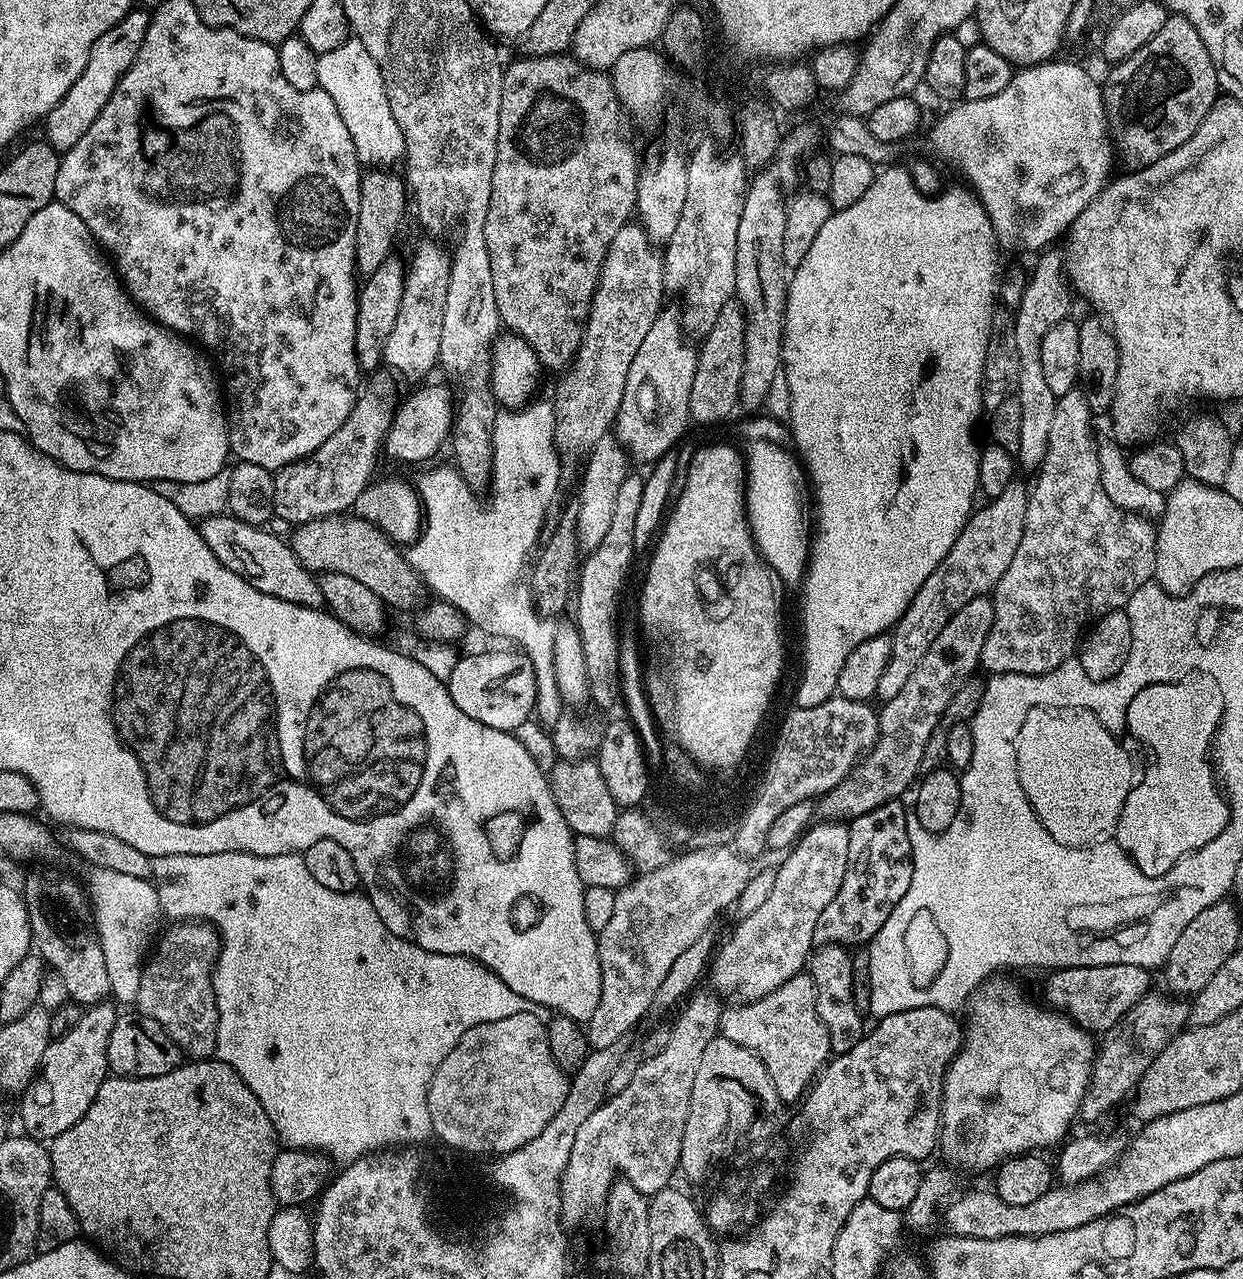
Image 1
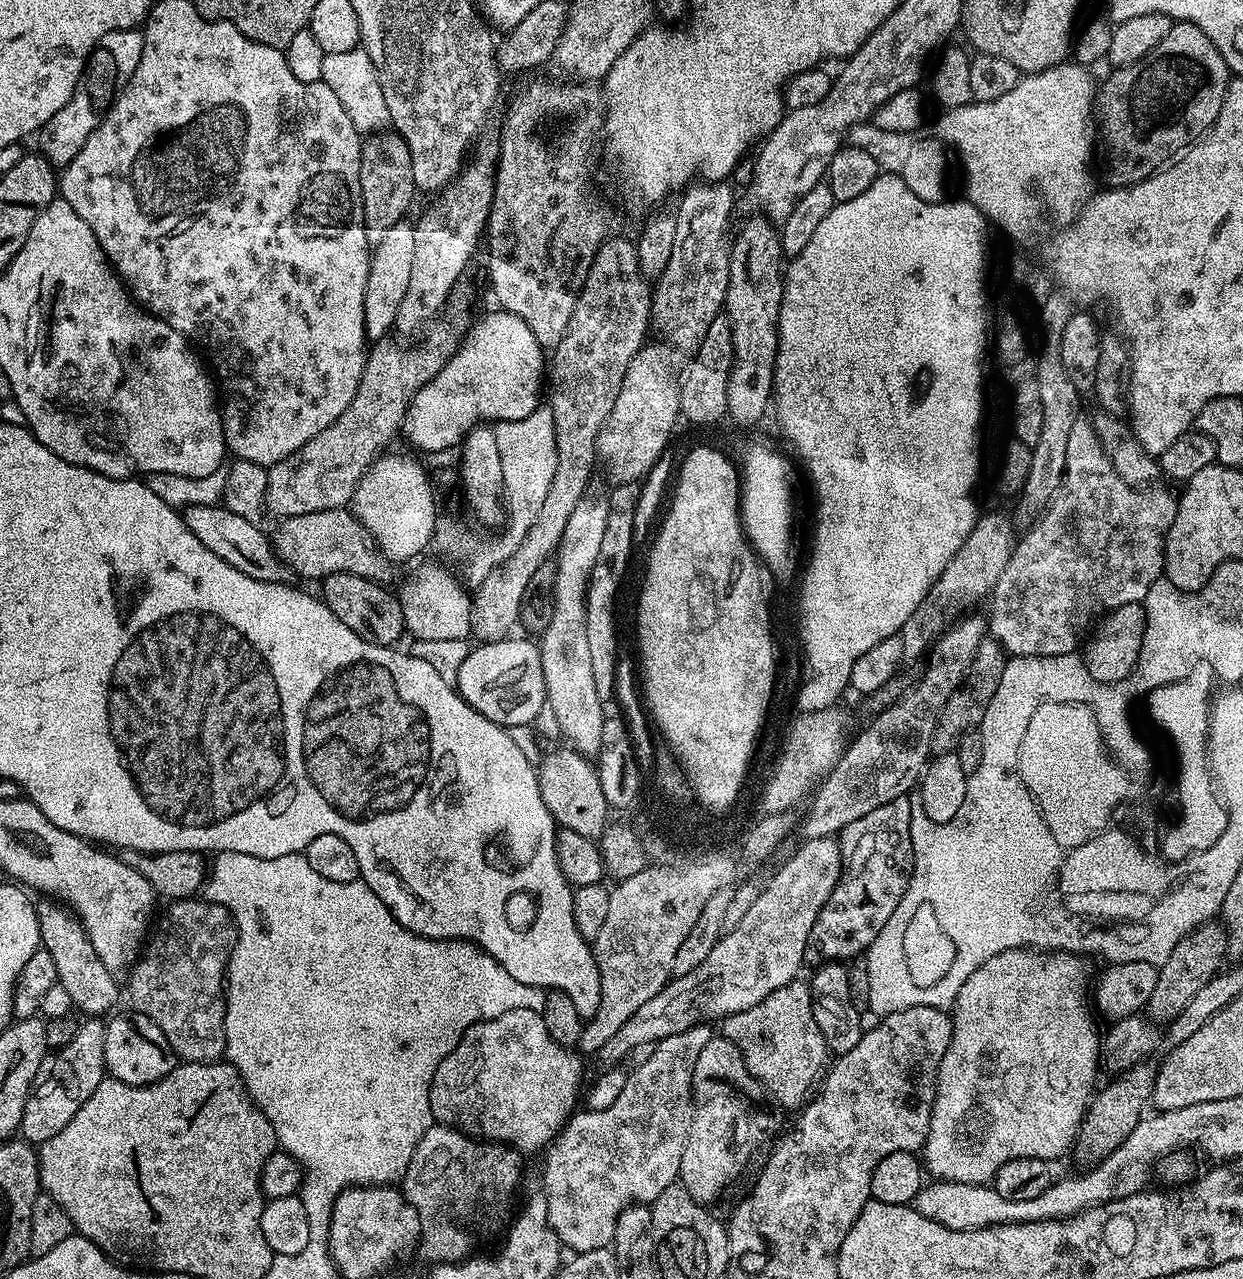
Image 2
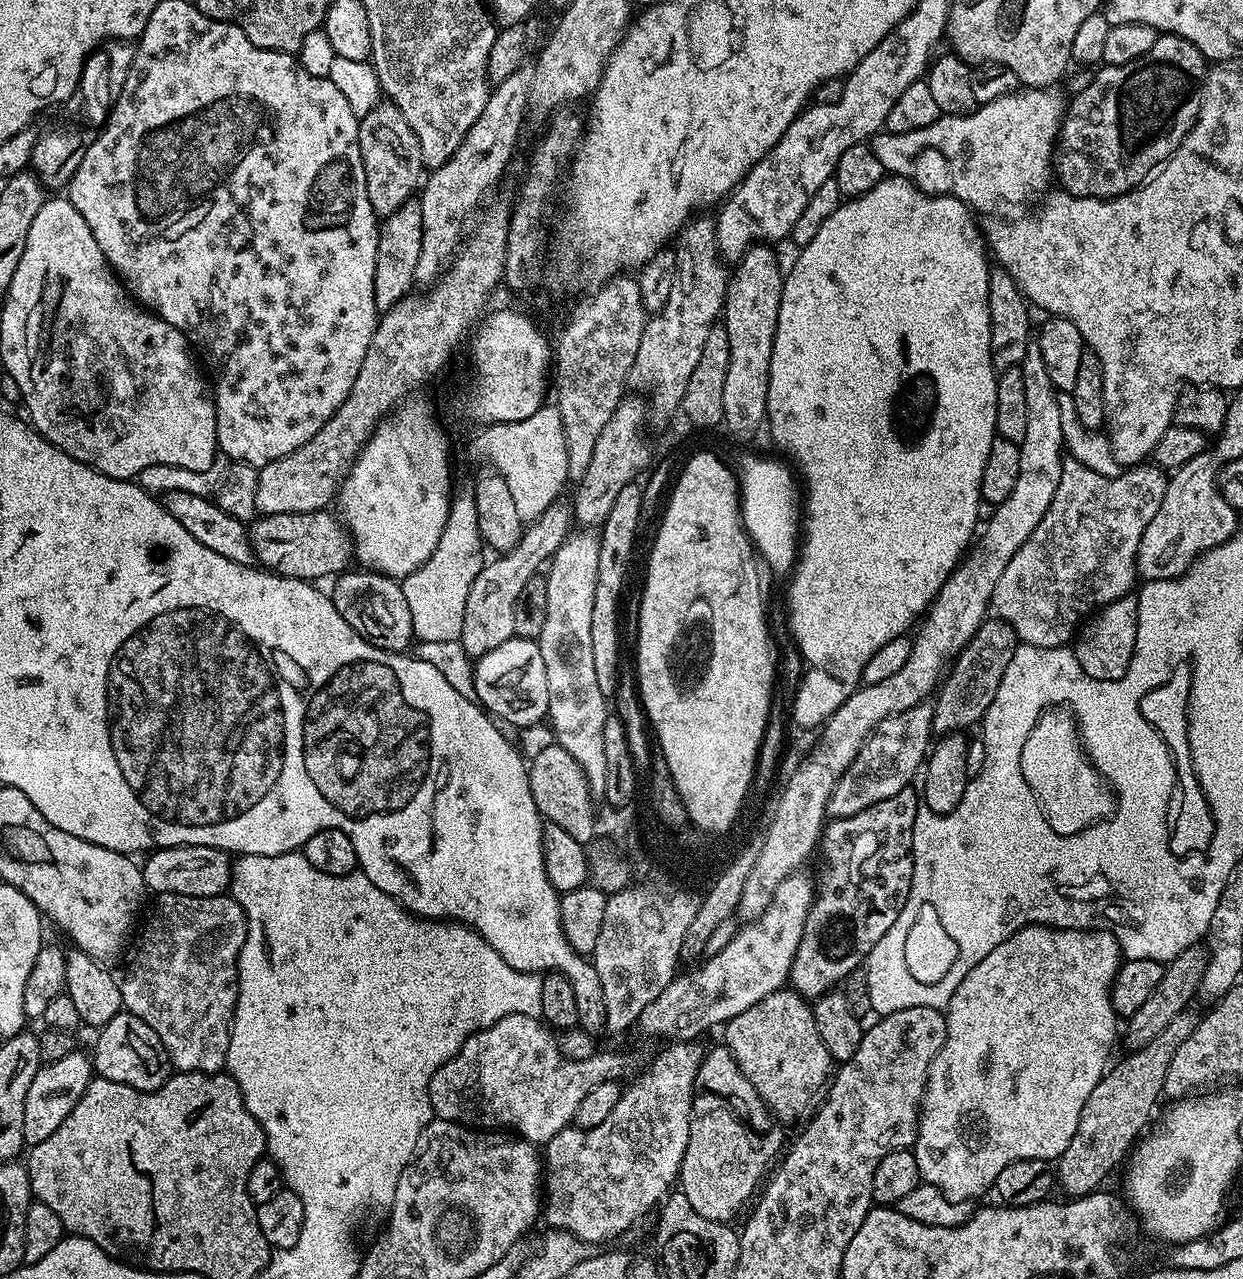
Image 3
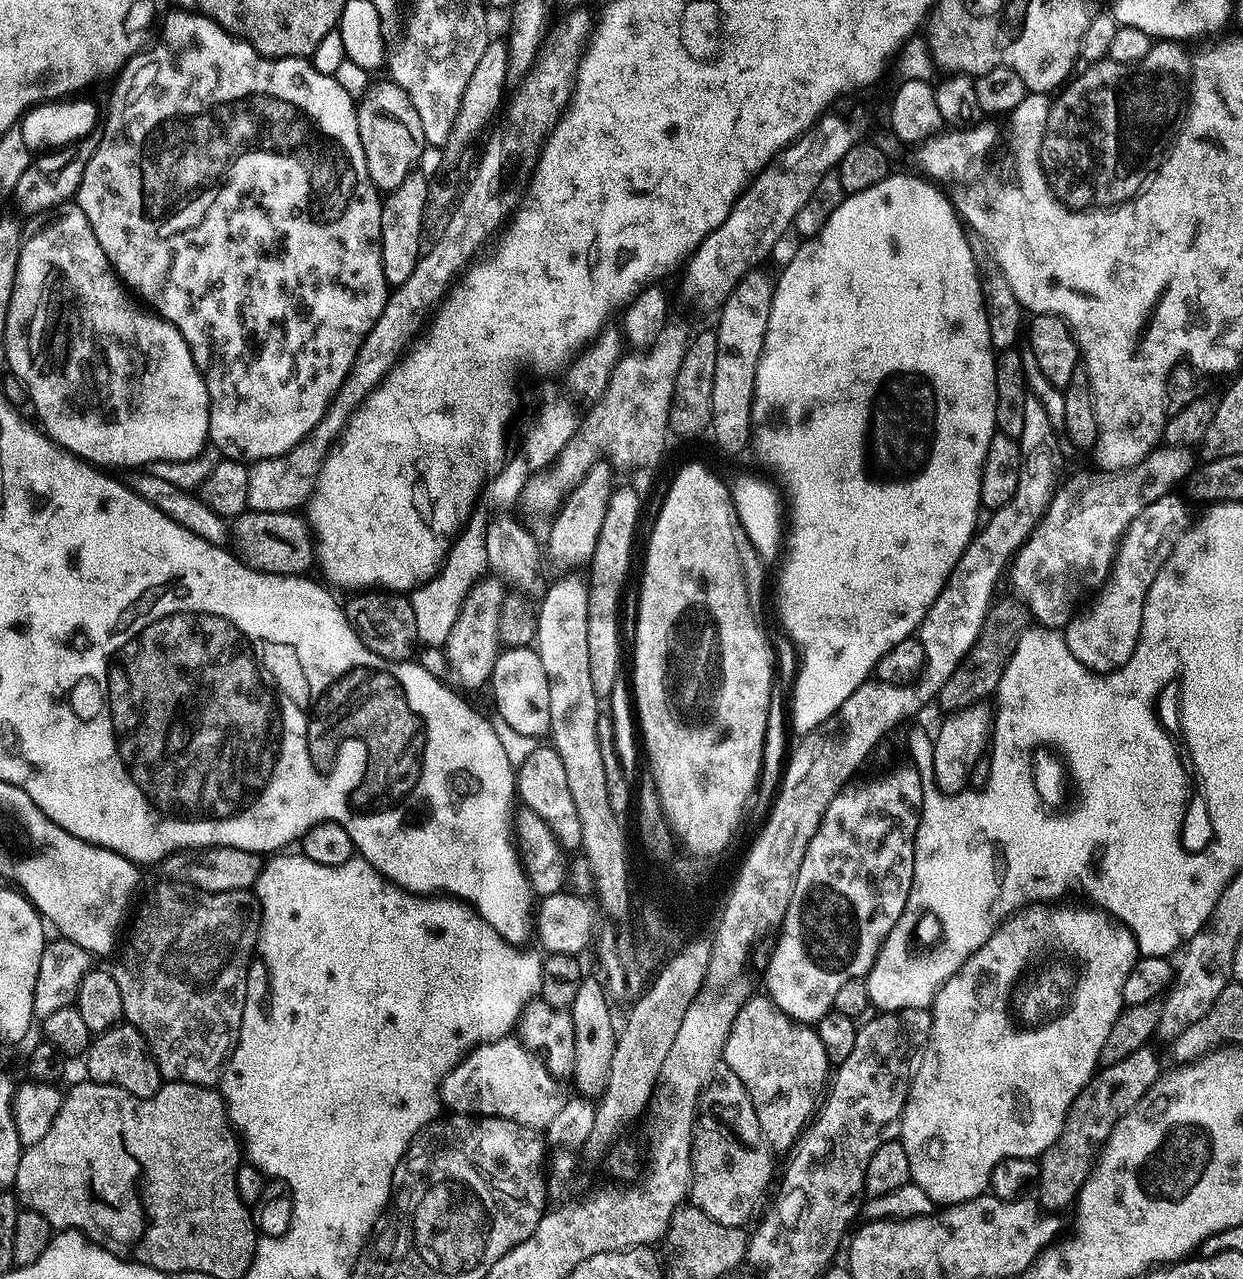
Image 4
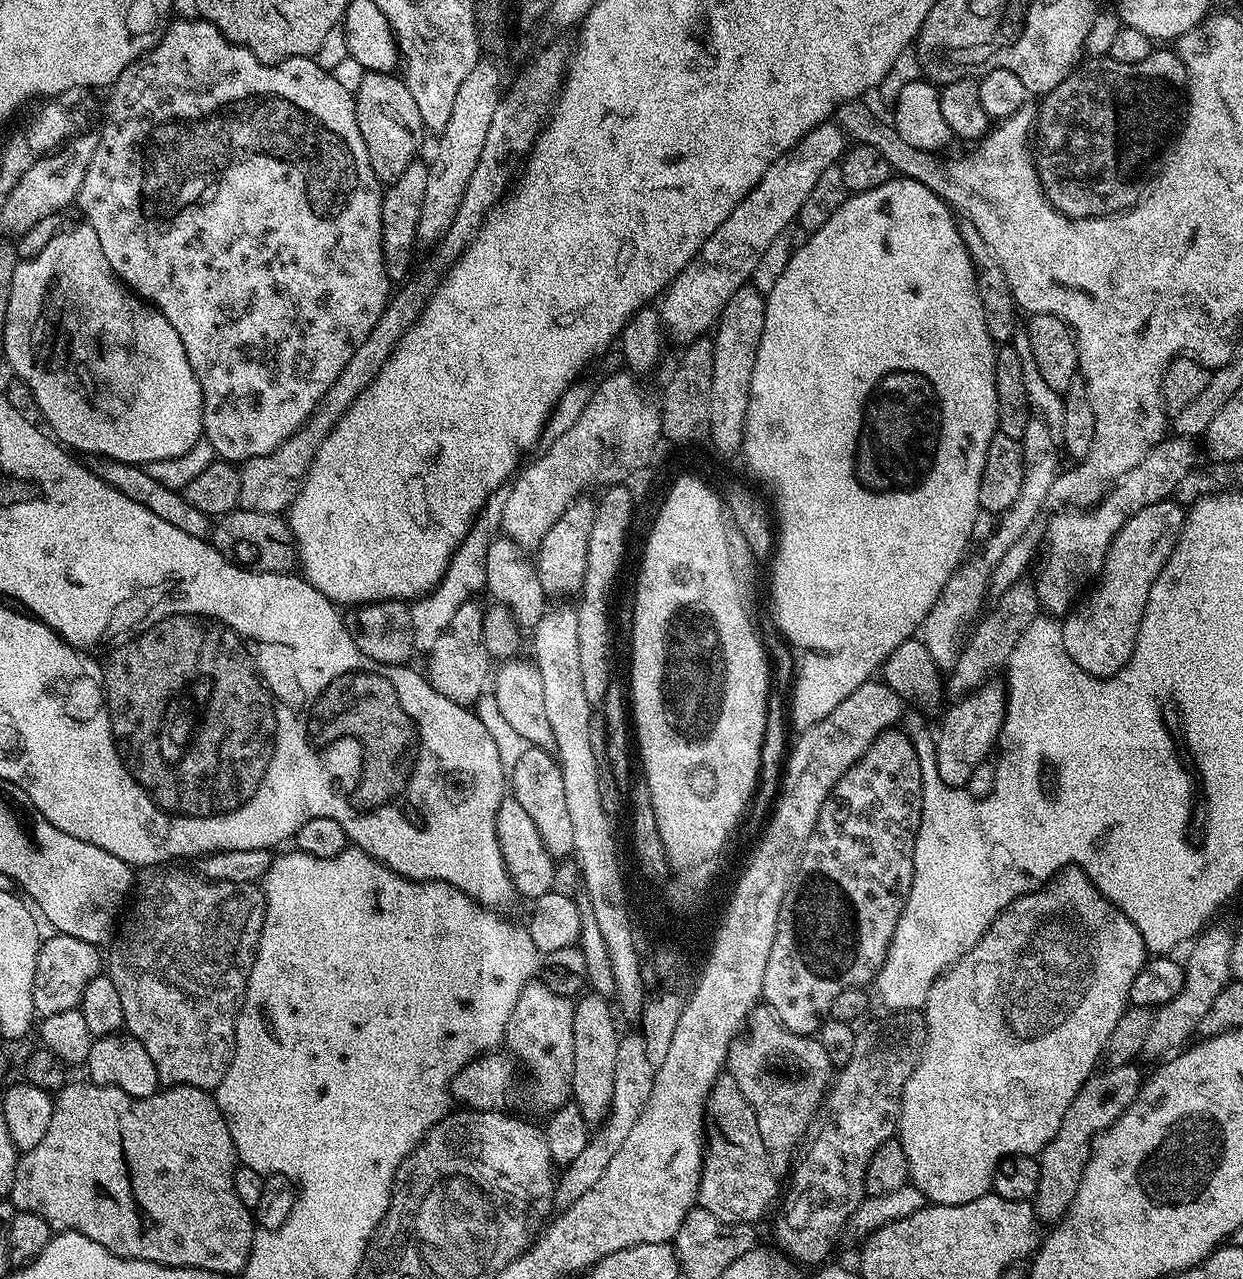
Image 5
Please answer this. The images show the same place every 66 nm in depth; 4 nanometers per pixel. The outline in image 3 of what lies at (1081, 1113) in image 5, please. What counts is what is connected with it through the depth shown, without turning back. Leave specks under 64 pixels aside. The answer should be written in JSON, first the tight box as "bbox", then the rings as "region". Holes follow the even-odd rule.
{"bbox":[1054,1011,1201,1198],"region":[[[1192,1011],[1181,1012],[1144,1048],[1129,1051],[1129,1056],[1125,1060],[1118,1061],[1117,1064],[1115,1061],[1105,1071],[1104,1077],[1098,1082],[1098,1086],[1094,1086],[1094,1090],[1090,1090],[1090,1098],[1086,1098],[1086,1106],[1082,1106],[1082,1114],[1078,1118],[1078,1130],[1074,1134],[1074,1138],[1070,1138],[1070,1146],[1066,1146],[1066,1150],[1054,1164],[1055,1179],[1058,1181],[1059,1187],[1061,1184],[1068,1191],[1069,1197],[1079,1198],[1097,1191],[1103,1185],[1100,1183],[1111,1174],[1112,1167],[1123,1156],[1125,1159],[1141,1135],[1140,1130],[1152,1116],[1152,1107],[1159,1100],[1162,1100],[1166,1070],[1170,1066],[1170,1058],[1174,1058],[1174,1050],[1178,1050],[1178,1046],[1182,1046],[1182,1042],[1186,1042],[1186,1038],[1190,1038],[1190,1034],[1194,1034],[1194,1030],[1198,1026],[1201,1013]]]}

